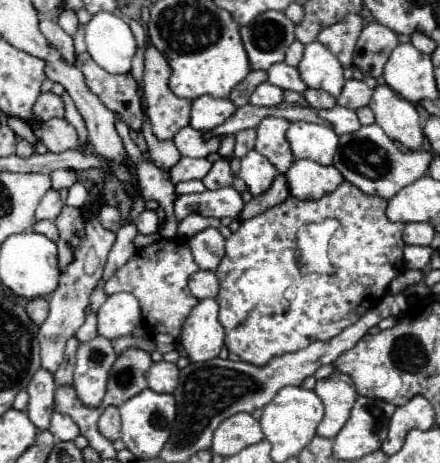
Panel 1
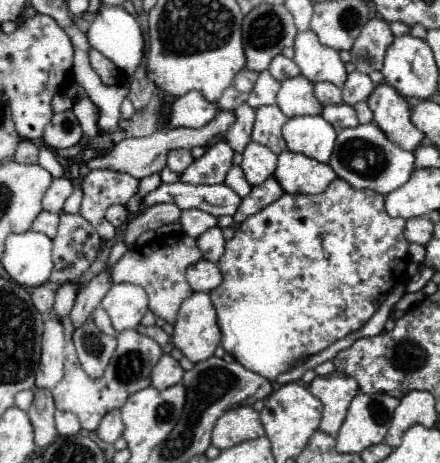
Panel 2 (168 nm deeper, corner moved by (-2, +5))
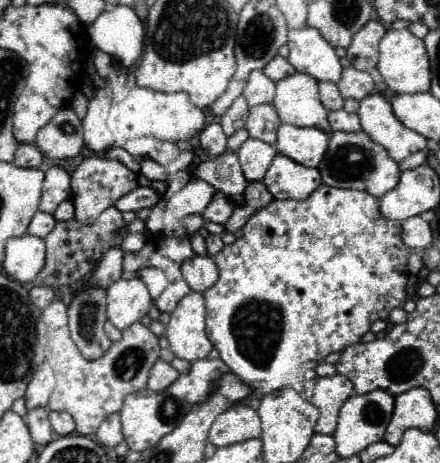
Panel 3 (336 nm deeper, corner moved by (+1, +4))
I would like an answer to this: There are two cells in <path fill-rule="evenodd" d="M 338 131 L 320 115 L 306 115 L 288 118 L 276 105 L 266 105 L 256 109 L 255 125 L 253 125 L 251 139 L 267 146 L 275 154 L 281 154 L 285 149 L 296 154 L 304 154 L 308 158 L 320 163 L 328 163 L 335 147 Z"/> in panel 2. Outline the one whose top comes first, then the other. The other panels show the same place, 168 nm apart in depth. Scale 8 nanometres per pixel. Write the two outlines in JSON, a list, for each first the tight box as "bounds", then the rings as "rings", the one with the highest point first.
[{"bounds":[251,105,287,154],"rings":[[[266,105],[256,109],[255,125],[253,125],[251,139],[267,146],[275,154],[287,149],[282,136],[283,125],[287,122],[287,116],[276,105]]]},{"bounds":[282,115,338,163],"rings":[[[320,115],[288,118],[282,136],[287,149],[304,154],[320,163],[328,163],[335,147],[338,131]]]}]

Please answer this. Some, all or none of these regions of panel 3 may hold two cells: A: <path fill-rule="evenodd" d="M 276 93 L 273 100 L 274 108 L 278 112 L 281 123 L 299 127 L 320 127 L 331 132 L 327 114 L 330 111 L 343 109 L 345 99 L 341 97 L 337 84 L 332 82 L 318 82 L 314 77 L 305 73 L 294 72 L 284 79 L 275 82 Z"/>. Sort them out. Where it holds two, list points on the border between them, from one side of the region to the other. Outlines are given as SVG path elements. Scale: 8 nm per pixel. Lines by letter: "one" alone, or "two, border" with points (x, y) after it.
A: two, border (319, 82), (317, 84), (319, 101), (328, 111)

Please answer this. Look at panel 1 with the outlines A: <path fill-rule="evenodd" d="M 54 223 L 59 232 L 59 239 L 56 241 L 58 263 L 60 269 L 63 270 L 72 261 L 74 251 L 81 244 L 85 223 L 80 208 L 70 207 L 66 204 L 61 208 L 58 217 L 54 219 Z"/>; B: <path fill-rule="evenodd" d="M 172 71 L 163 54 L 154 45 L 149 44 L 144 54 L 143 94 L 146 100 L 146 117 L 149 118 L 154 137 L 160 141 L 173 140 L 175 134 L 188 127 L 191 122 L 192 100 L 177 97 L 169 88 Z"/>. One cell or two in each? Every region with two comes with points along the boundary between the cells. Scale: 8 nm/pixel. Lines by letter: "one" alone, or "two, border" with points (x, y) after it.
A: one
B: one

